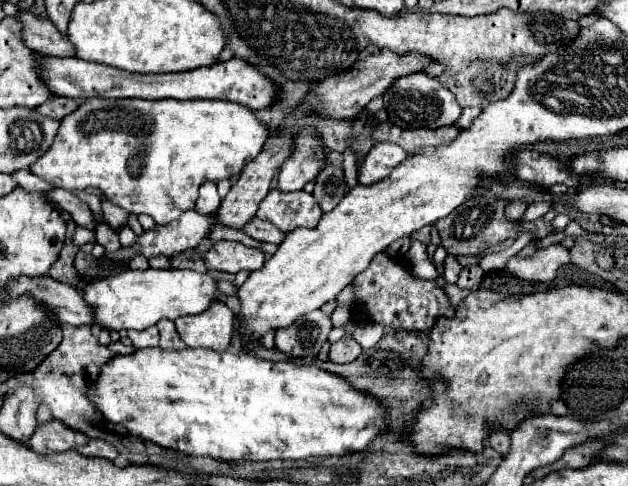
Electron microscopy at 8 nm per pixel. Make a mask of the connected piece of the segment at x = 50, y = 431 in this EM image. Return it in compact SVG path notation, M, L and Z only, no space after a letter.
M55 418L39 424L29 438L29 446L37 452L65 452L85 442L87 436L83 432L73 430L65 422Z

